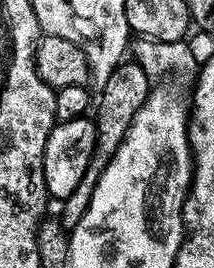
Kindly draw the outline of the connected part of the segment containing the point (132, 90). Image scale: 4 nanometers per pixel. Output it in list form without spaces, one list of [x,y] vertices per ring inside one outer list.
[[[125,60],[115,68],[113,74],[102,83],[100,88],[102,88],[101,96],[100,98],[98,96],[95,106],[97,114],[93,118],[95,121],[93,157],[90,159],[89,166],[85,166],[85,174],[81,174],[81,182],[77,182],[77,186],[73,186],[73,194],[69,194],[61,201],[61,208],[63,208],[61,223],[67,230],[75,228],[77,222],[81,222],[81,218],[85,218],[85,210],[89,210],[89,202],[93,198],[93,190],[97,186],[101,174],[104,173],[106,166],[109,166],[113,154],[120,148],[129,126],[135,120],[137,111],[147,101],[151,91],[151,79],[136,61]]]

